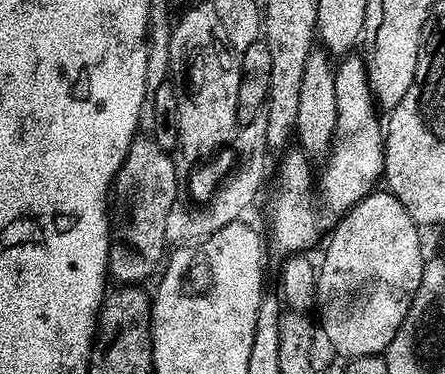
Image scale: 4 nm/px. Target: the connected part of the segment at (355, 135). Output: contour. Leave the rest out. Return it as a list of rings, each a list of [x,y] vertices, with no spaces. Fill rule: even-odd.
[[[357,53],[342,58],[335,67],[335,101],[337,102],[337,134],[333,137],[333,145],[324,160],[325,172],[321,175],[321,199],[336,213],[350,211],[360,199],[365,198],[378,186],[385,173],[385,145],[383,142],[383,123],[377,120],[379,114],[375,106],[372,91],[369,90],[369,73],[367,63]]]

